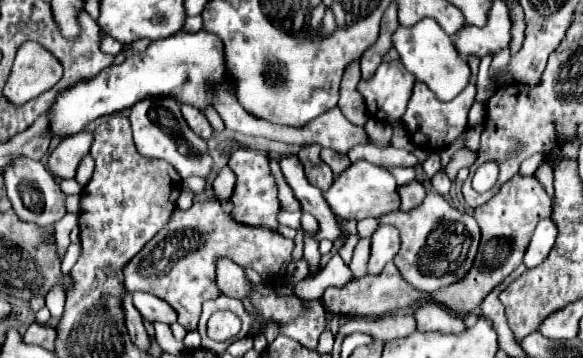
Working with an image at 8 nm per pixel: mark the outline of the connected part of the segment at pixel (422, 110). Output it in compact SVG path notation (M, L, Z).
M471 55L468 57L468 62L471 69L471 81L465 87L465 91L461 95L457 95L451 103L439 101L437 95L425 87L425 83L415 83L415 87L413 87L413 95L409 99L403 121L405 121L407 131L411 133L413 142L419 146L423 145L423 149L427 149L427 151L441 151L443 147L449 147L457 139L457 135L467 127L467 113L475 99L475 79L477 79L480 59Z

